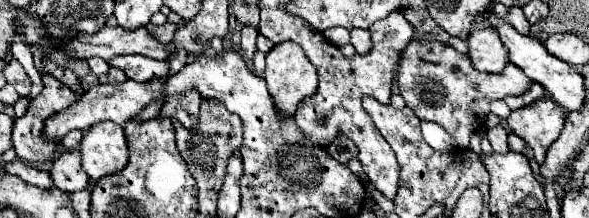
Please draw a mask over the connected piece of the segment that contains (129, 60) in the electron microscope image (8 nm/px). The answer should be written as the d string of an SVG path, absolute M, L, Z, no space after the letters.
M121 55L109 61L111 67L121 69L127 79L133 79L137 83L145 83L155 77L165 77L167 75L167 63L165 61L155 61L143 55Z

